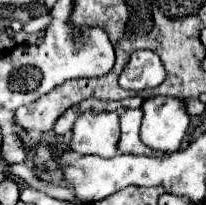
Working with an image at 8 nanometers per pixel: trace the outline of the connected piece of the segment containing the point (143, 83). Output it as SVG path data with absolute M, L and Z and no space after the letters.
M137 50L119 76L119 84L127 90L155 88L165 80L165 70L159 56L151 50Z

